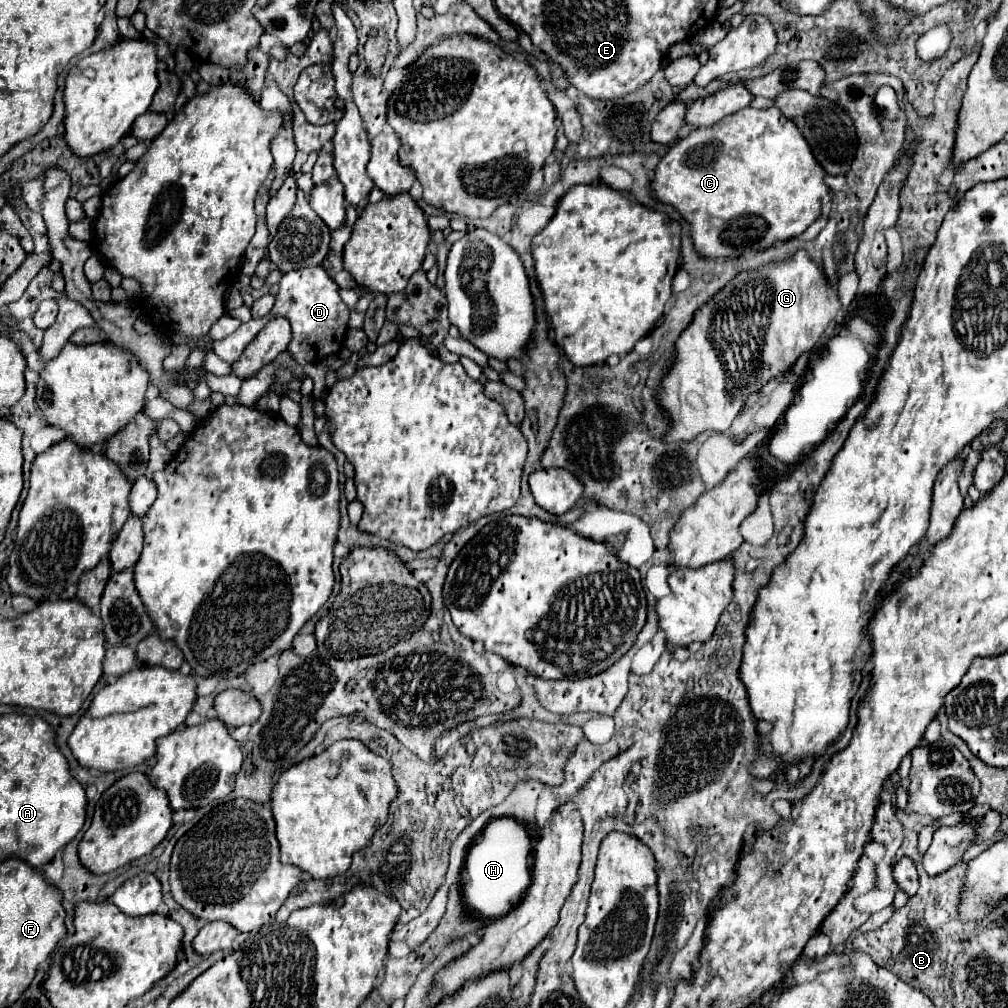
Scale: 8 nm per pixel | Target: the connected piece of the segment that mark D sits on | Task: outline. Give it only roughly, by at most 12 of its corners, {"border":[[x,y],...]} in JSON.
{"border":[[321,266],[279,282],[271,316],[289,352],[317,364],[343,346],[349,310]]}

